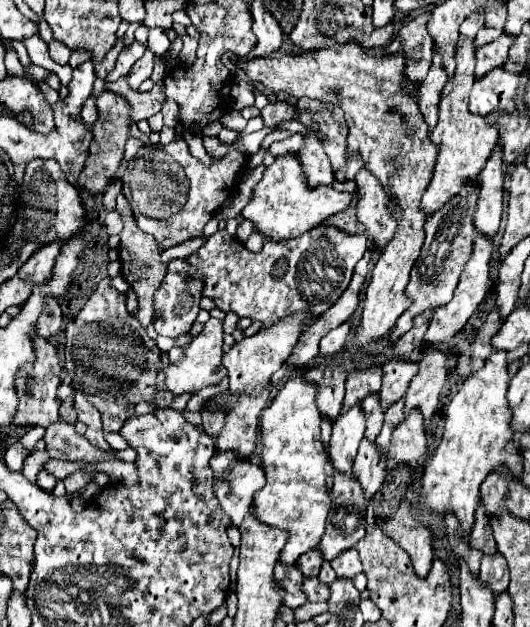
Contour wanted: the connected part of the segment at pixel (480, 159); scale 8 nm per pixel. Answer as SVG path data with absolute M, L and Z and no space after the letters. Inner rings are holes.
M472 13L462 25L460 25L460 39L456 43L456 73L446 83L442 95L440 95L440 119L436 129L430 135L430 141L438 145L438 157L434 165L432 181L422 197L422 211L426 217L434 215L438 209L442 209L452 197L460 193L462 185L476 183L480 171L484 169L490 153L494 151L498 143L498 127L488 127L484 123L484 117L472 115L468 111L468 93L472 89L474 81L474 65L476 65L476 49L474 49L474 35L478 29L482 29L482 13Z

